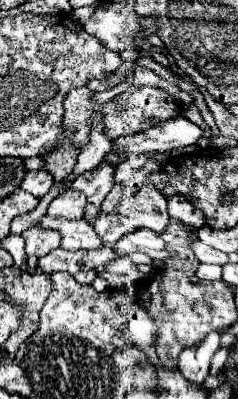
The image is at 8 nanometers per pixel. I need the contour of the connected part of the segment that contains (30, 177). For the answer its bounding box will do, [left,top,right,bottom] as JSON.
[20,169,54,197]

